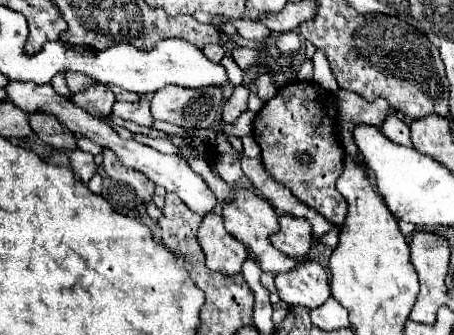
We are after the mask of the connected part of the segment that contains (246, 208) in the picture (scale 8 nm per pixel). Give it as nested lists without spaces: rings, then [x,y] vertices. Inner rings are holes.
[[[237,184],[231,190],[231,194],[233,194],[233,200],[231,202],[223,202],[223,218],[225,218],[227,232],[231,236],[235,236],[239,242],[245,244],[245,248],[249,252],[249,258],[255,260],[263,272],[277,274],[277,272],[289,272],[289,270],[293,270],[301,260],[291,258],[291,256],[279,252],[269,242],[269,236],[279,230],[279,220],[277,220],[275,208],[265,198],[261,198],[257,192],[245,188],[243,184]]]

